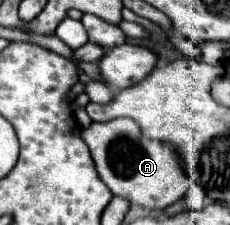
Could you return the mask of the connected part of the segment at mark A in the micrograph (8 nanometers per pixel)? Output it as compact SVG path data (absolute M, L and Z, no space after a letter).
M112 119L108 123L92 123L88 129L80 131L80 137L90 147L98 175L108 185L112 195L122 197L130 201L132 205L140 205L146 209L166 209L168 205L180 201L190 187L190 179L186 177L186 173L182 173L182 163L178 161L178 157L174 157L174 149L166 149L166 145L158 141L146 141L138 125L134 125L134 121L130 119Z

